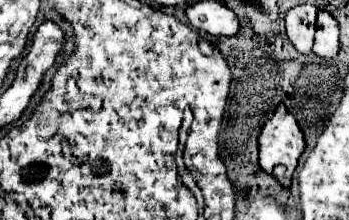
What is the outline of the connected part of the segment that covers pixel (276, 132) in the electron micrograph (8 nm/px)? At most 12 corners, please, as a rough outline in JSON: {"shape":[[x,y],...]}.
{"shape":[[279,105],[259,135],[259,163],[289,189],[305,149],[295,117]]}

